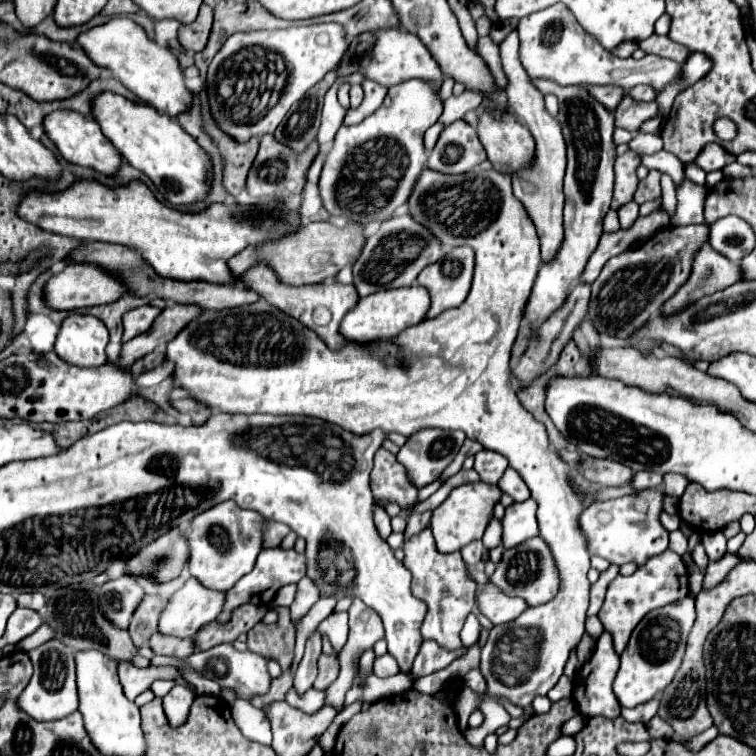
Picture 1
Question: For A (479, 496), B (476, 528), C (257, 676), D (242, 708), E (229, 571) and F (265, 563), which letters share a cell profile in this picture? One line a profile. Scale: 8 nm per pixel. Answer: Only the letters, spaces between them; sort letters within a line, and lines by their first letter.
A B
C
D
E
F

